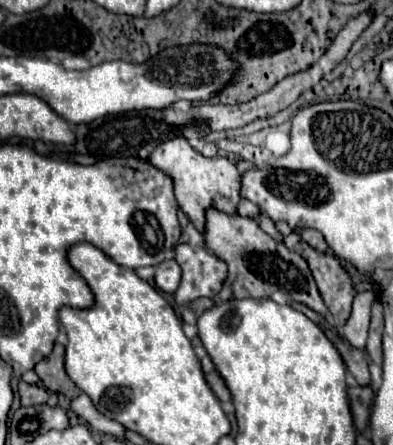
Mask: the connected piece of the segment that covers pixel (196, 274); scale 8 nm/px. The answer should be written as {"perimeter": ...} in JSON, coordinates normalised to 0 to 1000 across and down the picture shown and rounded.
{"perimeter":[[[519,546],[448,555],[448,587],[463,600],[463,636],[448,654],[448,681],[473,685],[504,667],[545,667],[575,631],[575,591],[545,578]]]}

